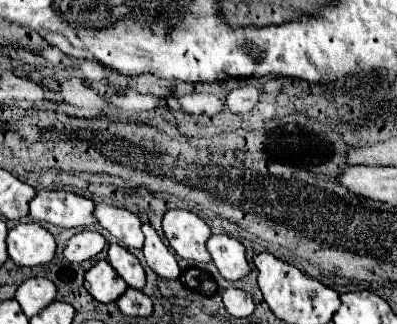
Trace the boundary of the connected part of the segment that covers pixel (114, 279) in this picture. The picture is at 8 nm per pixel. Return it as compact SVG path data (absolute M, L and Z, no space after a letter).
M98 261L86 273L84 287L100 303L112 303L128 289L126 281L112 269L108 261Z

